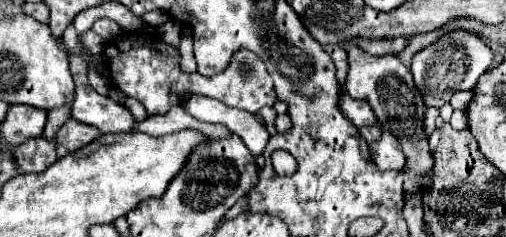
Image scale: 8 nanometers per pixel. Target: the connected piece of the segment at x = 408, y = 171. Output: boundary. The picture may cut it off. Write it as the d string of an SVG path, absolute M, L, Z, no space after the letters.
M352 46L352 50L346 50L346 52L348 52L348 74L344 80L346 92L352 98L366 100L372 106L372 110L376 112L382 128L390 130L402 142L402 148L404 148L404 154L408 160L406 168L404 168L404 176L406 176L404 190L406 192L420 190L422 176L428 170L432 170L434 158L428 150L428 138L424 136L424 130L422 130L426 106L422 102L422 94L414 86L410 70L394 54L372 56L372 54L364 54L364 50L356 50L356 46Z

